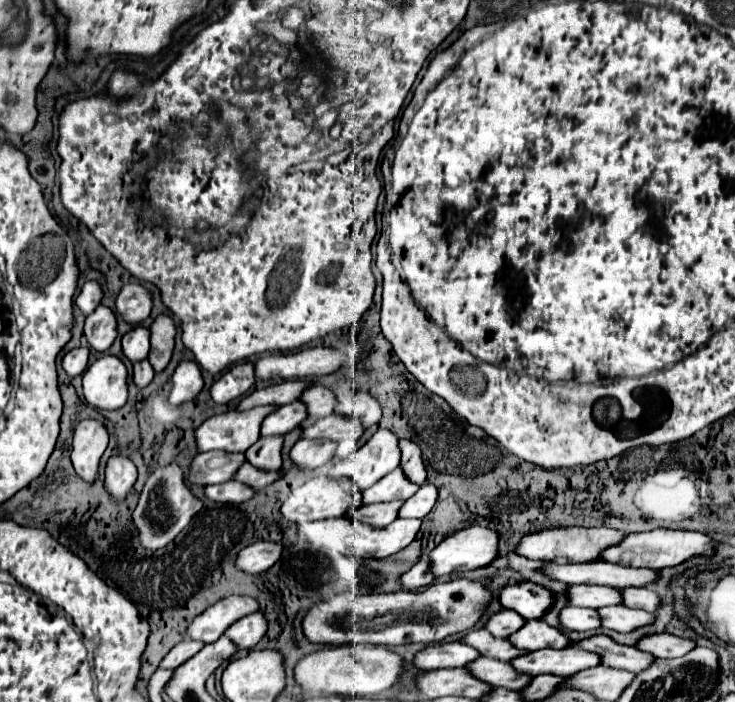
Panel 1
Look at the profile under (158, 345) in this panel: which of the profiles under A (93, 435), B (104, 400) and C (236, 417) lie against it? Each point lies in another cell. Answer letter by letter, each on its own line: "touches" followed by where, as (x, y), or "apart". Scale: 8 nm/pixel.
A: apart
B: apart
C: apart

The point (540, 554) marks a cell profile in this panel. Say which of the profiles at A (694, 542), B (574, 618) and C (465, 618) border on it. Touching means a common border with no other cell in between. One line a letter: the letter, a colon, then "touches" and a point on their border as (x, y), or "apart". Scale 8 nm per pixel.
A: touches (612, 546)
B: apart
C: apart

